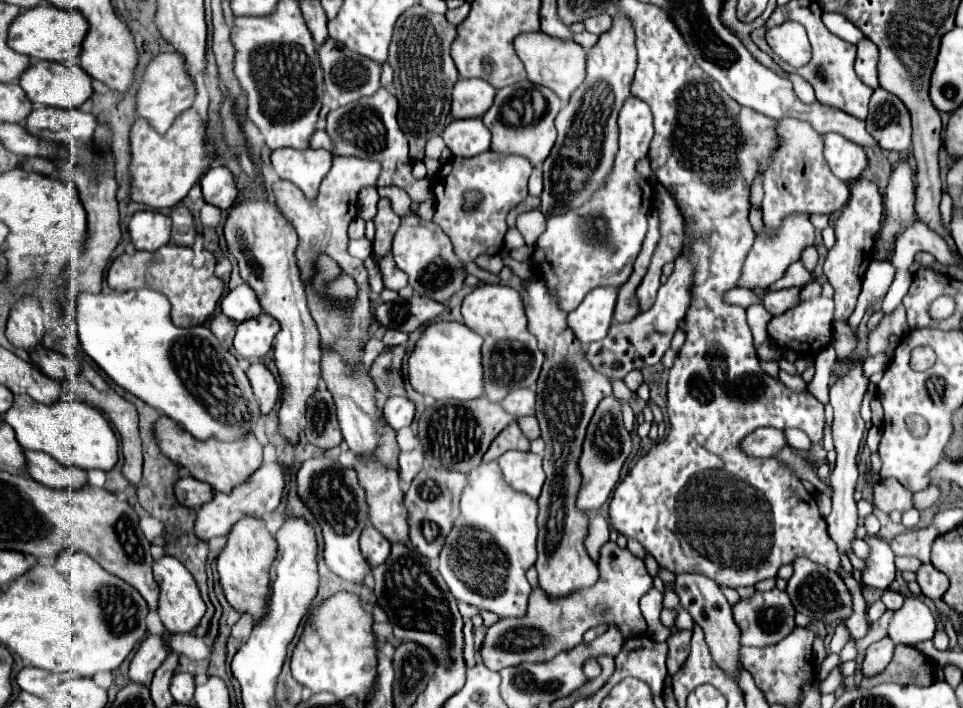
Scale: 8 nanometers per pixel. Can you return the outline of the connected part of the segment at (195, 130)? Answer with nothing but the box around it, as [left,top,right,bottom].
[128,108,210,210]

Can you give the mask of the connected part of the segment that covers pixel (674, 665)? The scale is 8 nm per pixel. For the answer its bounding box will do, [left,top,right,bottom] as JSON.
[666,630,692,676]

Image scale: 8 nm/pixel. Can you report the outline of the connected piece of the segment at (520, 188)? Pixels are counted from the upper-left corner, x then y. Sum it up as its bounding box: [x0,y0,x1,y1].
[434,150,534,260]

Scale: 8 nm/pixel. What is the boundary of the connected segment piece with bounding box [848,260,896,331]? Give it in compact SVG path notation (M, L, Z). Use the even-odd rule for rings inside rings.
M872 260L866 274L864 274L864 282L862 282L862 292L858 296L856 308L850 318L848 324L857 331L866 310L870 304L874 304L878 298L884 298L892 280L894 280L896 268L890 262L878 262Z

